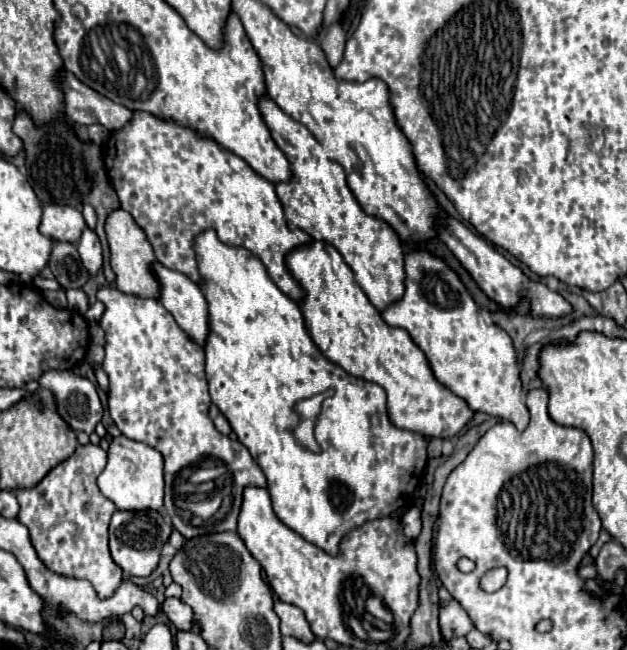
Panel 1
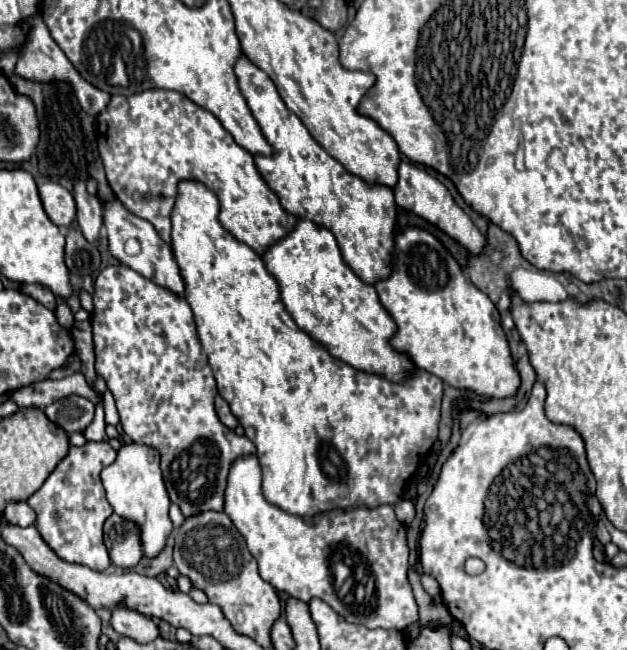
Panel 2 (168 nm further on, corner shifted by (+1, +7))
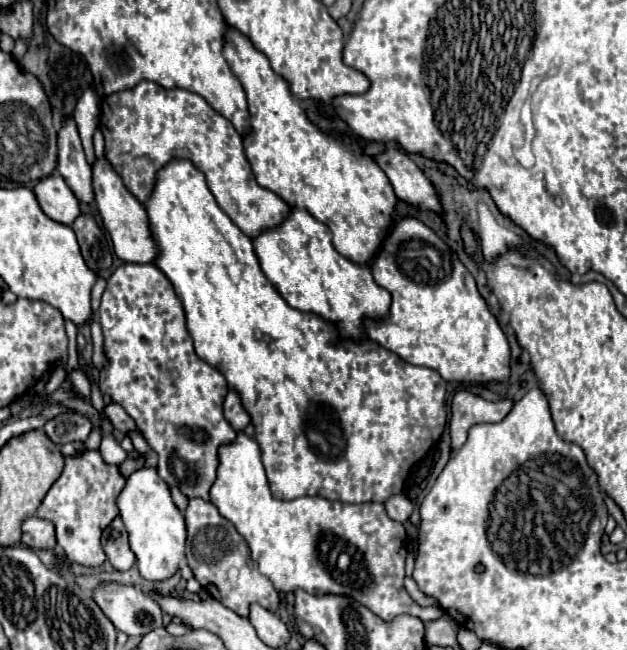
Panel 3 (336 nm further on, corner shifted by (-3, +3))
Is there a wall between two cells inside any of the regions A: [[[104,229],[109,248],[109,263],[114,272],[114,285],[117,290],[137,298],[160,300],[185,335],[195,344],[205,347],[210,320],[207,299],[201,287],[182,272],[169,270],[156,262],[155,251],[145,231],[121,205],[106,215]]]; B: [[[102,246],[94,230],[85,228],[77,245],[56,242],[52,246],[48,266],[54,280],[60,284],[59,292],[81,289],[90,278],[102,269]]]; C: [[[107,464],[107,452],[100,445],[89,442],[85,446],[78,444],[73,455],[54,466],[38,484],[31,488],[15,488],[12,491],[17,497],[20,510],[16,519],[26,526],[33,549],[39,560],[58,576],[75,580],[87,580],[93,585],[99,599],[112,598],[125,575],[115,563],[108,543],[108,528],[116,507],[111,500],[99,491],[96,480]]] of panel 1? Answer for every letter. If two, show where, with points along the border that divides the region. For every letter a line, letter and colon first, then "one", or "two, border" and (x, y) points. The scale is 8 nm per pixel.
A: two, border (155, 262), (151, 266), (160, 284), (160, 299)
B: two, border (76, 245), (76, 252), (81, 265), (90, 277)
C: one

